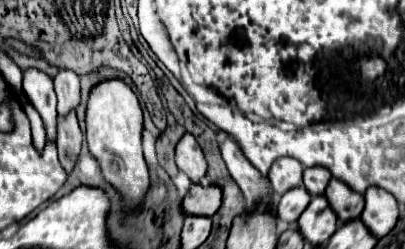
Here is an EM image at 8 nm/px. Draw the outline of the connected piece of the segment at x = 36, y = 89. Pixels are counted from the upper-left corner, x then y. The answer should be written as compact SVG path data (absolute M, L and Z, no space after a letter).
M26 70L24 72L24 94L28 96L28 102L36 108L44 122L46 140L56 142L56 94L52 80L40 72L40 70Z

